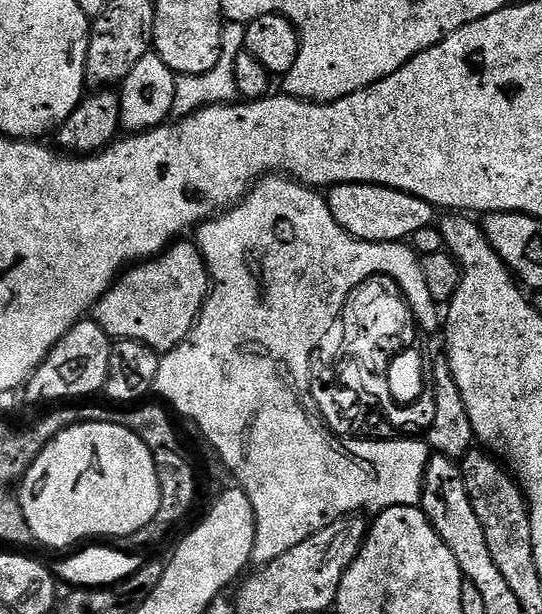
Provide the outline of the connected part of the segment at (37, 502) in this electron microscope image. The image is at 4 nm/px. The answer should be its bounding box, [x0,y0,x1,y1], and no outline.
[17,422,161,548]

